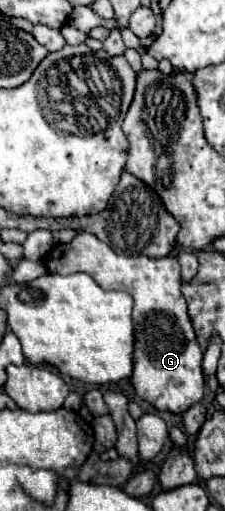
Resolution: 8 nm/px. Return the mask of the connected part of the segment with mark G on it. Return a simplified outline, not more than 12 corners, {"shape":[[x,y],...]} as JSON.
{"shape":[[94,234],[46,266],[134,298],[132,384],[156,410],[204,400],[176,256],[118,256]]}

